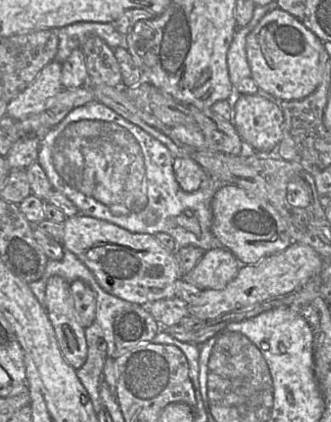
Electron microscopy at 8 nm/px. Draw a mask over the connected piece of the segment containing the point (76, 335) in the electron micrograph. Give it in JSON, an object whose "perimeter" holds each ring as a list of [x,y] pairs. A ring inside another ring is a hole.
{"perimeter":[[[60,276],[47,280],[44,307],[65,360],[75,369],[87,358],[85,328],[78,322],[69,283]]]}

